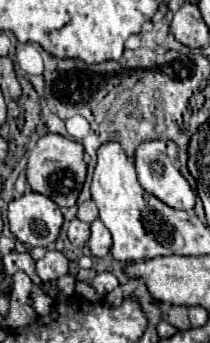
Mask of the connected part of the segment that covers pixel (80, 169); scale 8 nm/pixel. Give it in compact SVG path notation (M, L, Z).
M46 133L44 137L38 139L36 147L28 155L26 177L28 177L28 185L32 187L32 191L50 197L56 205L60 205L60 207L76 205L76 199L78 199L84 179L86 179L86 163L84 163L82 143L62 137L62 135Z

